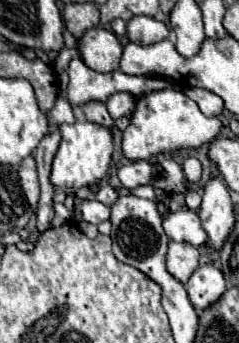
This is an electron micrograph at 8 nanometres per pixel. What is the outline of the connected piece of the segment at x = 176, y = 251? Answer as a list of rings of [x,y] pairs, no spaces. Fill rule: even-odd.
[[[169,242],[167,270],[183,284],[199,266],[199,250],[187,242]]]

